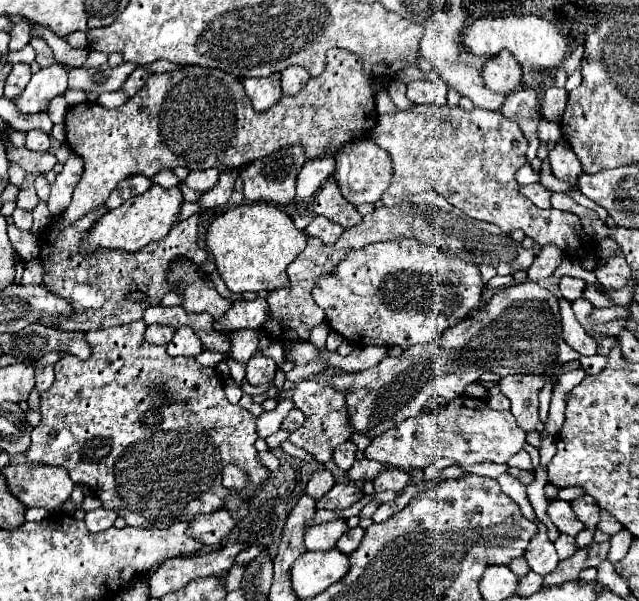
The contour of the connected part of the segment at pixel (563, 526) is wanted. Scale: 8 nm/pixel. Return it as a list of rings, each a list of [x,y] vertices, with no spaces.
[[[553,500],[553,502],[549,502],[547,512],[549,512],[549,518],[557,526],[559,532],[569,534],[569,536],[577,536],[583,530],[583,522],[579,522],[579,518],[575,518],[575,512],[571,510],[569,502]]]

